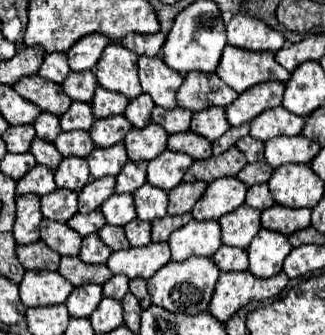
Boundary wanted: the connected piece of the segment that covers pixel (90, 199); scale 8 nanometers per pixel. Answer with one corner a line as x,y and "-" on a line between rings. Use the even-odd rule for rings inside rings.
99,178
85,184
79,192
79,212
93,212
97,210
115,190
115,178

